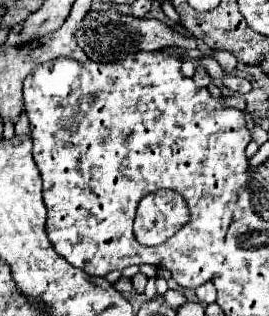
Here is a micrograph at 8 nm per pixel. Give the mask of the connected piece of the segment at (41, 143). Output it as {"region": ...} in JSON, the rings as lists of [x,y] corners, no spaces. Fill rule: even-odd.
{"region":[[[163,50],[161,54],[155,52],[137,52],[129,54],[127,58],[113,62],[113,64],[95,64],[95,62],[77,62],[71,58],[55,58],[41,66],[37,66],[23,82],[23,98],[25,98],[25,112],[31,124],[31,138],[33,138],[33,158],[43,178],[43,200],[47,206],[47,236],[51,244],[55,246],[57,254],[63,256],[69,264],[85,270],[91,276],[105,276],[111,270],[123,270],[131,264],[153,264],[157,268],[165,268],[171,272],[171,278],[185,288],[197,288],[213,278],[215,268],[223,262],[223,242],[225,234],[231,222],[231,214],[237,202],[237,192],[247,180],[247,158],[245,148],[251,142],[251,134],[245,122],[245,114],[241,110],[225,108],[219,98],[211,98],[207,88],[199,88],[191,78],[185,78],[181,74],[181,56],[173,54],[173,50]],[[159,188],[169,188],[173,192],[179,192],[187,206],[189,206],[189,222],[181,226],[175,236],[171,236],[167,242],[159,246],[143,246],[133,236],[133,218],[137,204],[143,196],[149,192],[155,192]]]}

